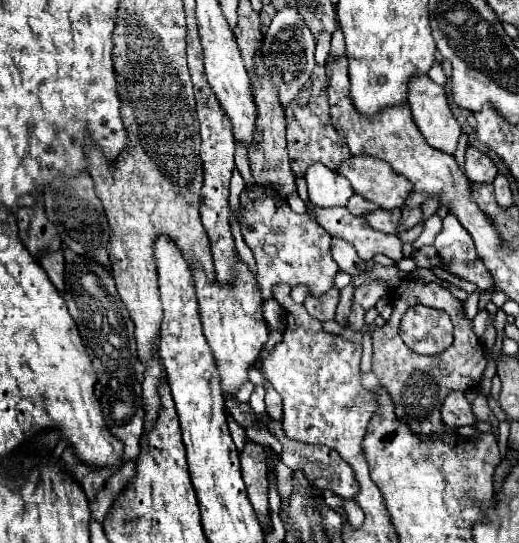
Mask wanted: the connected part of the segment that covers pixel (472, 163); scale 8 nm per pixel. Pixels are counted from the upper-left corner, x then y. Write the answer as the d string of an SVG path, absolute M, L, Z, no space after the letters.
M469 146L465 174L471 182L493 182L497 176L497 166L493 164L493 160L485 152Z

